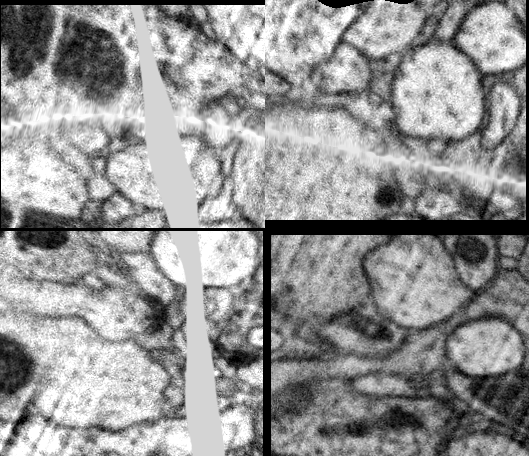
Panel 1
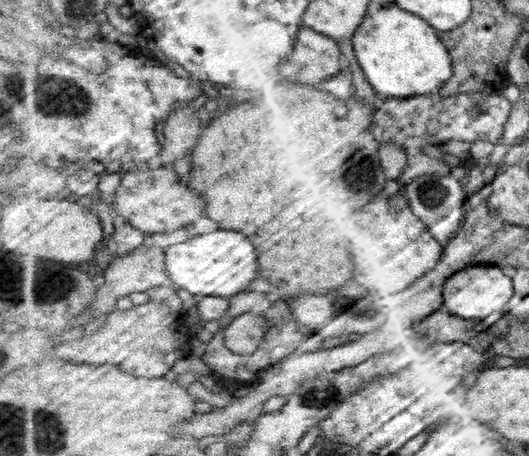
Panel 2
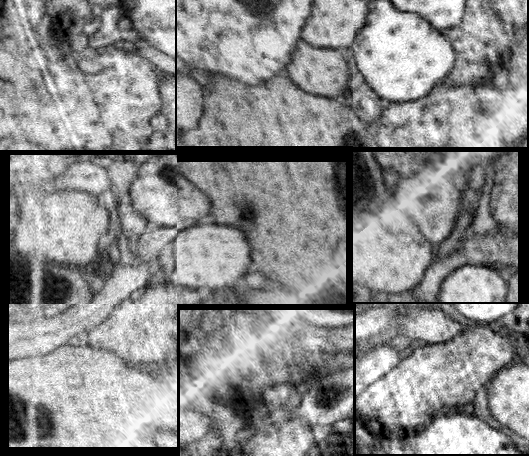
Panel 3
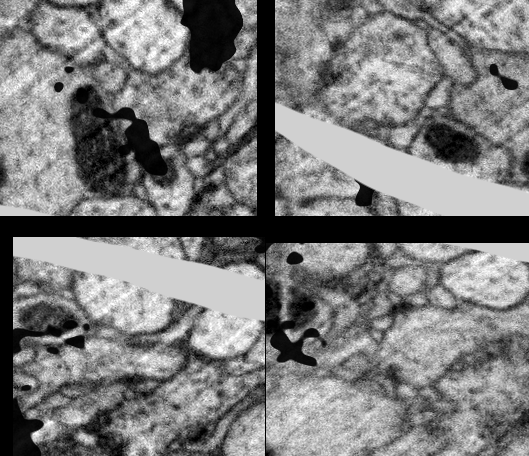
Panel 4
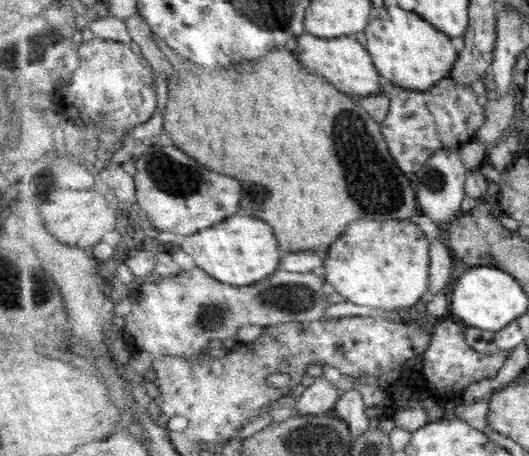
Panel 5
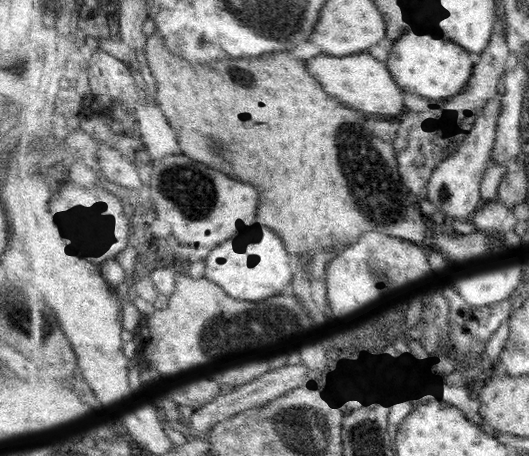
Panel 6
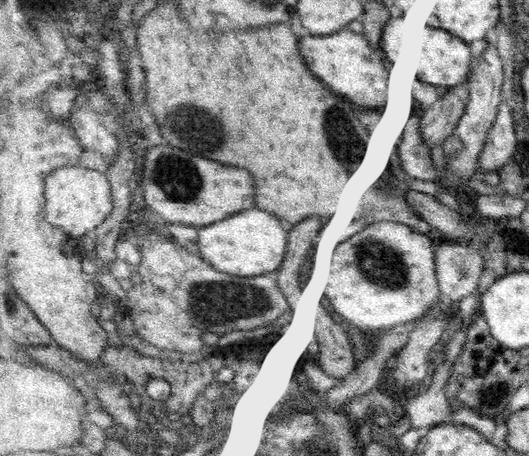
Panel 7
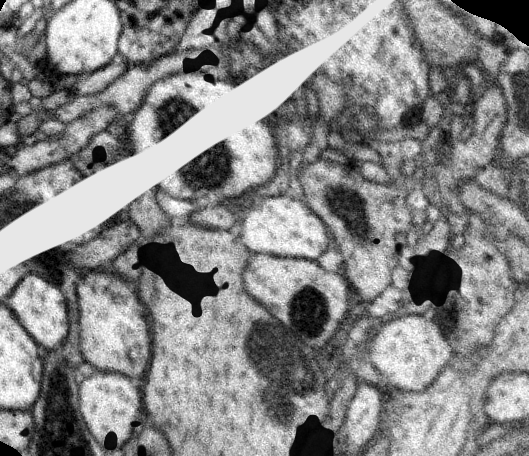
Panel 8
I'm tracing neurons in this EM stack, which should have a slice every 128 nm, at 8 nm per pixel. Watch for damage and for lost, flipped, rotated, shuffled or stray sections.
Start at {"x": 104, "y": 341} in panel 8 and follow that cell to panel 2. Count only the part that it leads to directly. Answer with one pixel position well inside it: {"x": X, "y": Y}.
{"x": 317, "y": 57}

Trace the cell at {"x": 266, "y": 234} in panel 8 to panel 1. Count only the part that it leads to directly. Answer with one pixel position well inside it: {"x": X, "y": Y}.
{"x": 225, "y": 255}

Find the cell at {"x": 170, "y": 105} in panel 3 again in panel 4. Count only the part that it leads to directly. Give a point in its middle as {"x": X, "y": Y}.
{"x": 459, "y": 69}

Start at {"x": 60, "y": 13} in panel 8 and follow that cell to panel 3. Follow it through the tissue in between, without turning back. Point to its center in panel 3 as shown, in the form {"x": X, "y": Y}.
{"x": 471, "y": 293}

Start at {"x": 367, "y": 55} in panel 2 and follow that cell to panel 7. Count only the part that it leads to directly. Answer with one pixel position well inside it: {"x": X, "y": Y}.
{"x": 437, "y": 57}

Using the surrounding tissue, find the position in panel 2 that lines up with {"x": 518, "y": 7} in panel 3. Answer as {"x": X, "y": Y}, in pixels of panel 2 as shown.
{"x": 520, "y": 13}

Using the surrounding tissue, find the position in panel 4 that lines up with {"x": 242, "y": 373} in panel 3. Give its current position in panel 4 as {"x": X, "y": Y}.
{"x": 501, "y": 388}

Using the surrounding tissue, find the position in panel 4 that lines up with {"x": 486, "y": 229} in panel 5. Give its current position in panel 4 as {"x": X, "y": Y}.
{"x": 217, "y": 210}

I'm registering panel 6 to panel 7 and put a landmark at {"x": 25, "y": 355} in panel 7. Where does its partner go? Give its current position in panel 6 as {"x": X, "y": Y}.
{"x": 49, "y": 385}

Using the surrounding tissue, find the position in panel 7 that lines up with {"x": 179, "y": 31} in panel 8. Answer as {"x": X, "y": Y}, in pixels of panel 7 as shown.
{"x": 430, "y": 353}

